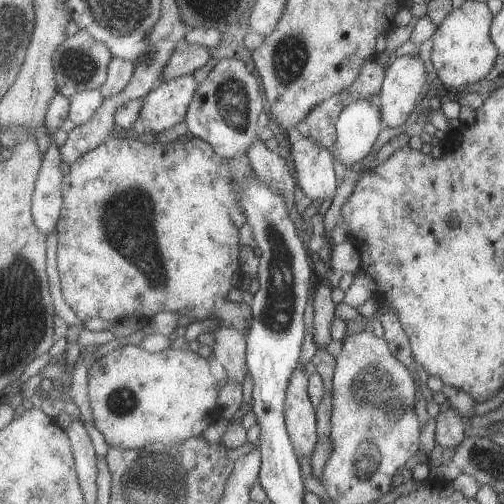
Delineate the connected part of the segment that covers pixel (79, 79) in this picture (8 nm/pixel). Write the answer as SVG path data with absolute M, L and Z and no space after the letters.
M80 29L67 37L54 54L58 92L71 99L80 92L101 89L107 82L108 68L114 57L108 44L98 41L88 30Z

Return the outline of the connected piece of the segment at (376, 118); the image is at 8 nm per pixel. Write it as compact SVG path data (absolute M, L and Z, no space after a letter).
M361 99L350 104L342 112L336 129L337 140L333 150L336 160L343 161L352 170L365 163L384 129L379 100Z

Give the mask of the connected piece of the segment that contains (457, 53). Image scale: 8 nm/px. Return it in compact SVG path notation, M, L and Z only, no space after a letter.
M465 1L438 26L433 36L431 61L437 76L449 90L465 90L465 86L475 86L490 75L501 53L492 39L494 18L486 2Z

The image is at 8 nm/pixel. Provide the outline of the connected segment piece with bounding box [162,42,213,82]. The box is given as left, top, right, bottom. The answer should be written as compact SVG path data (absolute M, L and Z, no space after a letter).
M189 42L177 45L163 69L162 81L176 79L183 75L193 75L196 70L211 60L211 55L213 55L213 51L201 45Z

